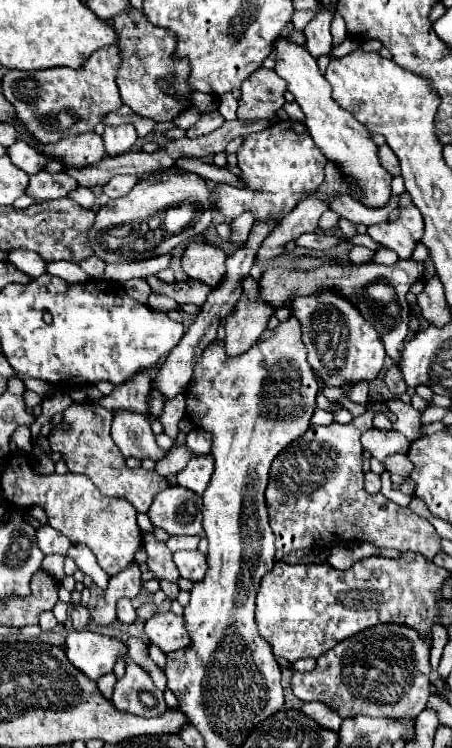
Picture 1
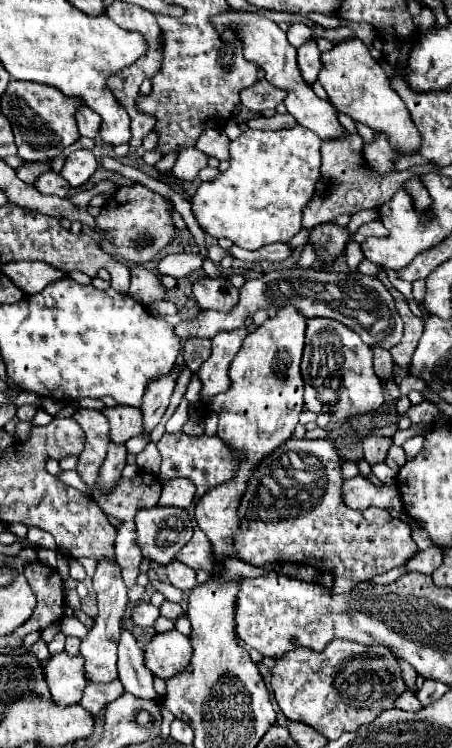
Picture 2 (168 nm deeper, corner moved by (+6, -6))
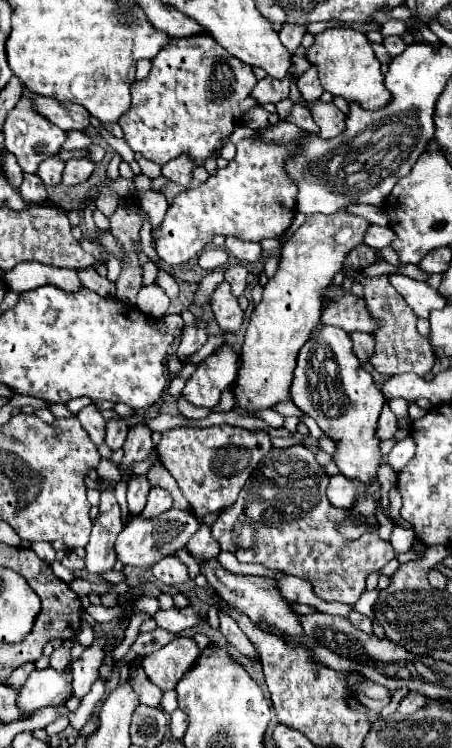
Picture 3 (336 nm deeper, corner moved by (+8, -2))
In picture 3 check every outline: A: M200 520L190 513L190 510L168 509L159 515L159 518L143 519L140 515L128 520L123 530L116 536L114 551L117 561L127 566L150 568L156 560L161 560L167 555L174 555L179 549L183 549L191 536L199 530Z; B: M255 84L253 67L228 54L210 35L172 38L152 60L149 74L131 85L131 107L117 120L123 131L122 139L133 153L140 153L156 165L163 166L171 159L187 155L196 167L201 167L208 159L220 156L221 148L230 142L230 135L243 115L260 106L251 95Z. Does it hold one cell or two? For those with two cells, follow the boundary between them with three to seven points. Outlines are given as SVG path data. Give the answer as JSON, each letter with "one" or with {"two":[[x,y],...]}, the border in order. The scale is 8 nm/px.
{"A":"one","B":"one"}

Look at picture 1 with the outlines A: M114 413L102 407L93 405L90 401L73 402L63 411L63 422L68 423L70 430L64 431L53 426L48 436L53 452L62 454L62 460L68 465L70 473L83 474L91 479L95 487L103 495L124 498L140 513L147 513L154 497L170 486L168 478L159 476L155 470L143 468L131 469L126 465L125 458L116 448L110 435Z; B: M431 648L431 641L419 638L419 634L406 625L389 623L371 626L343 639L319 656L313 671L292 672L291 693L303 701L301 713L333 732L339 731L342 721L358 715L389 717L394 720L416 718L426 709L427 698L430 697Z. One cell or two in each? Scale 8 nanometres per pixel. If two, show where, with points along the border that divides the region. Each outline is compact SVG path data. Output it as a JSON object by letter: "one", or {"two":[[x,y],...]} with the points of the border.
{"A":"one","B":{"two":[[303,702],[313,700],[323,702],[343,720]]}}

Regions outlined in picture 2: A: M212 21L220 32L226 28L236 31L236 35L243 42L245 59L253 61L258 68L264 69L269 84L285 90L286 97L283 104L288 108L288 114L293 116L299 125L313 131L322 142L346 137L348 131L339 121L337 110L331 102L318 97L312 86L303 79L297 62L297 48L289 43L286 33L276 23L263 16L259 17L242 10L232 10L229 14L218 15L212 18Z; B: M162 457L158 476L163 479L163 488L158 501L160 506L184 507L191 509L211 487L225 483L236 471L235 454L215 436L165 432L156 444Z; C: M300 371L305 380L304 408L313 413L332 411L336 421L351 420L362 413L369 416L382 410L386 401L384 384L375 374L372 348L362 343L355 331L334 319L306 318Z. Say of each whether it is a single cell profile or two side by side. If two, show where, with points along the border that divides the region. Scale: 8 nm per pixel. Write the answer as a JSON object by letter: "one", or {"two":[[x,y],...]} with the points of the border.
{"A":"one","B":{"two":[[163,480],[176,476],[188,478],[195,488],[195,501]]},"C":"one"}

